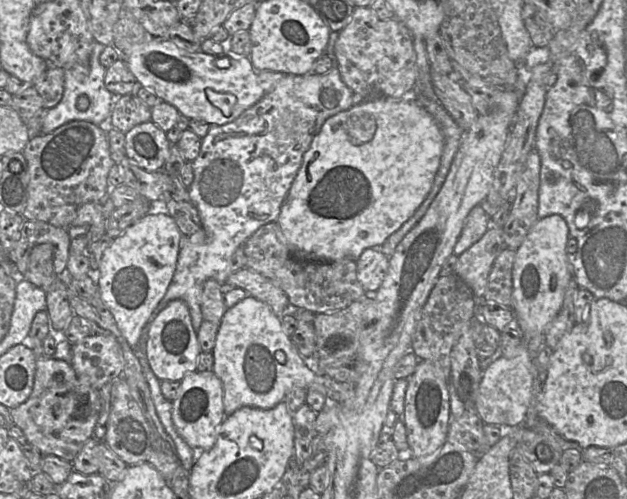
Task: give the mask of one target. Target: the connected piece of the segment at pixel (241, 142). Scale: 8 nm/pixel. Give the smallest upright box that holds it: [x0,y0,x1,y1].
[133,31,361,471]

